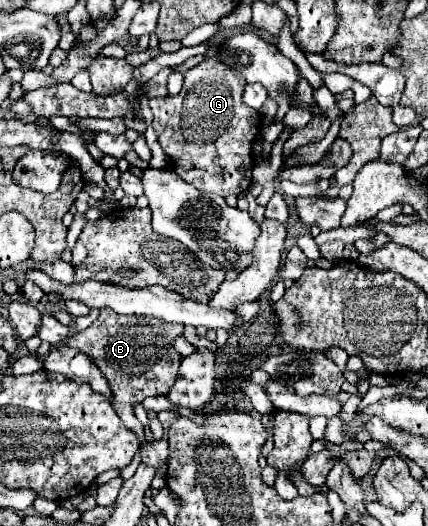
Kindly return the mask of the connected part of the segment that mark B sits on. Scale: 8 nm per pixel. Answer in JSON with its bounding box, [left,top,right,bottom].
[67,308,183,438]

